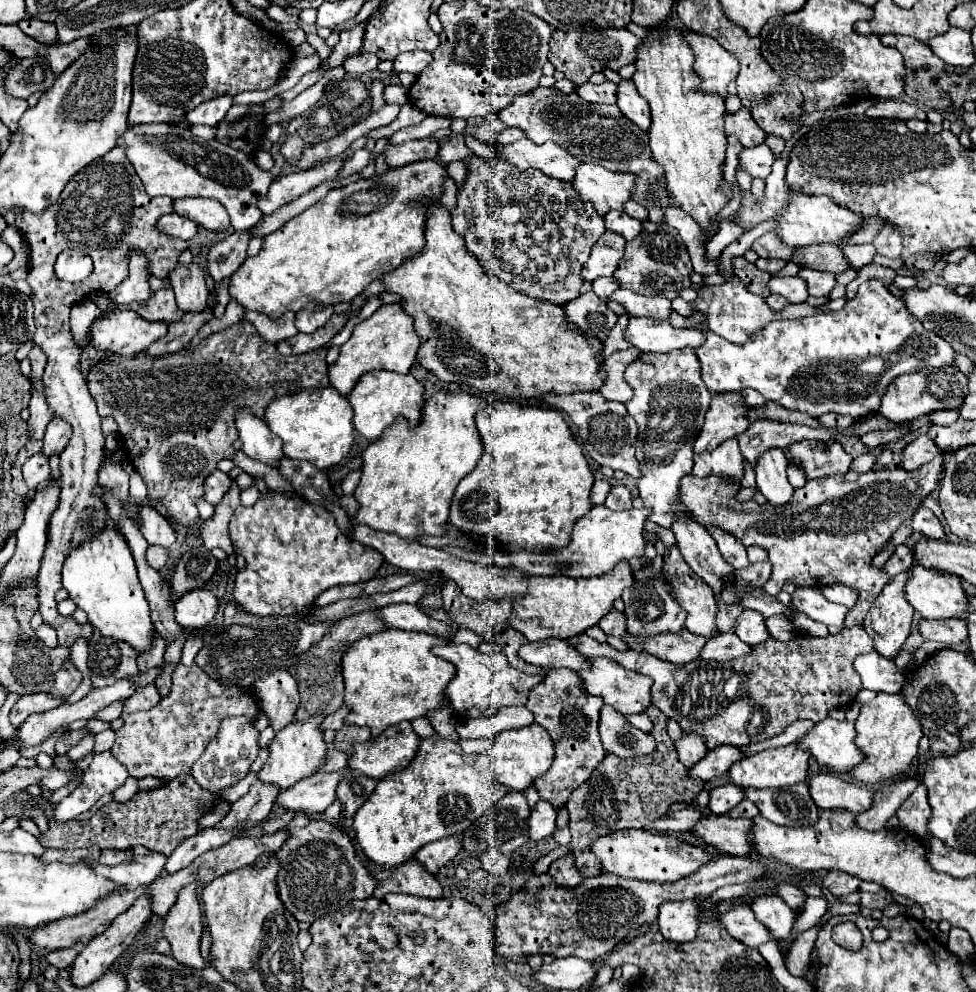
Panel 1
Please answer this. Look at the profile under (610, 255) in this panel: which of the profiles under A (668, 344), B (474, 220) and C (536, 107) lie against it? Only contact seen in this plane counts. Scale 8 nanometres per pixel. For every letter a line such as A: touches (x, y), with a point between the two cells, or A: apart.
A: apart
B: touches (589, 254)
C: apart

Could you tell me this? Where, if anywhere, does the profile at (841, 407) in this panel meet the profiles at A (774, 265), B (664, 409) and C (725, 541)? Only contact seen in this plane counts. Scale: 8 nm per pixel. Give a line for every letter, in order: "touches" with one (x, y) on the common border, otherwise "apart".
A: apart
B: touches (700, 374)
C: apart

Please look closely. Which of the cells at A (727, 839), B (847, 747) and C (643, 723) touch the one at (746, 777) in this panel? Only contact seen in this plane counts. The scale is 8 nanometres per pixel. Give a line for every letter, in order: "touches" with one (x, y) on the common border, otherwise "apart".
A: apart
B: touches (802, 749)
C: apart

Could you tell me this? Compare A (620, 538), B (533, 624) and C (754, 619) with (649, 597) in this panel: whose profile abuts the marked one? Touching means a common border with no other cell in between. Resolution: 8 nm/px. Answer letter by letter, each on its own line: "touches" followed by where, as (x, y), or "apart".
A: apart
B: touches (628, 588)
C: apart

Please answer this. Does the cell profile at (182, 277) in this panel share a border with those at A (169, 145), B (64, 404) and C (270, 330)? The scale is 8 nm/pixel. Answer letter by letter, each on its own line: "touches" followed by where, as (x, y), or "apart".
A: apart
B: touches (171, 270)
C: apart

